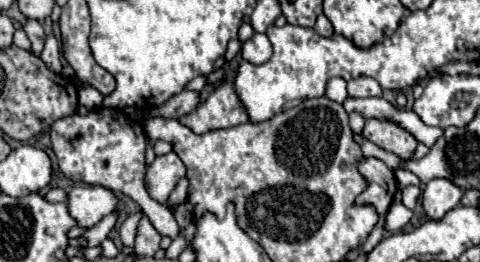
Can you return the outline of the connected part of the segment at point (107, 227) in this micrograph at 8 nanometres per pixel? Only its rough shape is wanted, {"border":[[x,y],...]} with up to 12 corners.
{"border":[[118,210],[84,232],[88,246],[98,246],[118,220]]}

